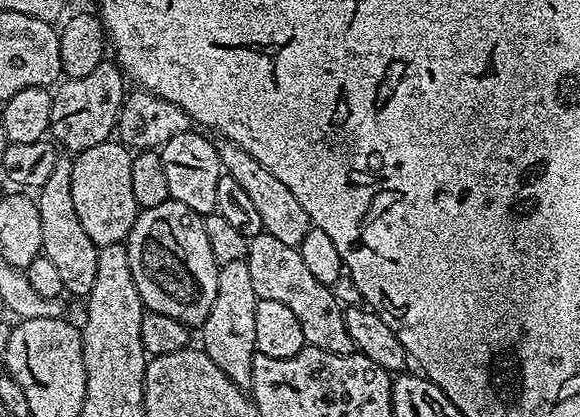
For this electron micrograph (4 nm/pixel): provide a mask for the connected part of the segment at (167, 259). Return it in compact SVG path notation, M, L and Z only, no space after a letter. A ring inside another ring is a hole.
M173 200L156 204L156 208L139 213L124 245L143 307L172 316L185 326L201 327L212 312L212 300L216 300L219 268L212 256L212 244L208 244L208 232L204 232L203 215Z

